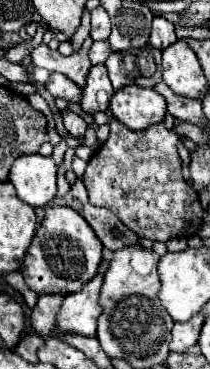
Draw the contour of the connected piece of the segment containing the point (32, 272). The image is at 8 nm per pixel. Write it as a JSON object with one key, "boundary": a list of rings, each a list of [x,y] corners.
{"boundary":[[[49,206],[45,218],[35,232],[35,238],[25,254],[21,272],[27,280],[27,286],[37,294],[71,294],[79,292],[99,268],[101,262],[101,242],[95,236],[93,228],[77,214],[73,208]]]}

